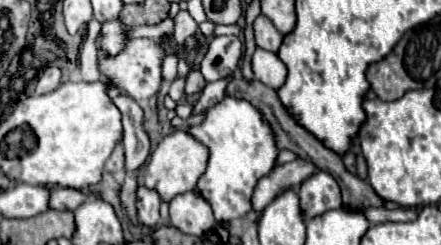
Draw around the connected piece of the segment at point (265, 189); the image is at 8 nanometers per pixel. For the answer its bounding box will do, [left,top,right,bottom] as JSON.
[252,159,316,215]

